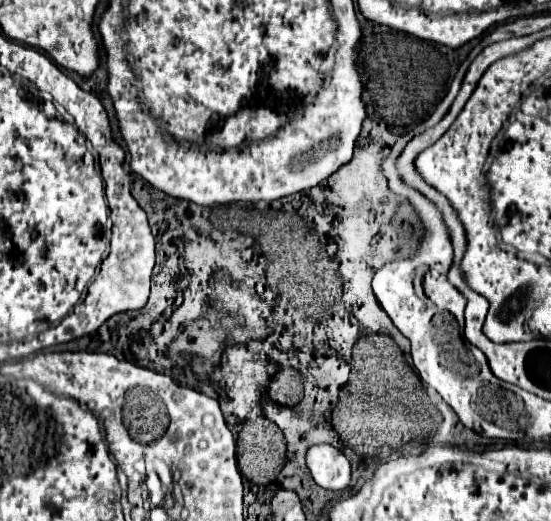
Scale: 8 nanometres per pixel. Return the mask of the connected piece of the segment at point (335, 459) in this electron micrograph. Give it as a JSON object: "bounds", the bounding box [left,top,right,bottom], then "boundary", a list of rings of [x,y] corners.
{"bounds":[306,445,350,491],"boundary":[[[312,445],[306,453],[306,465],[312,479],[324,489],[342,491],[350,483],[350,461],[334,445]]]}

